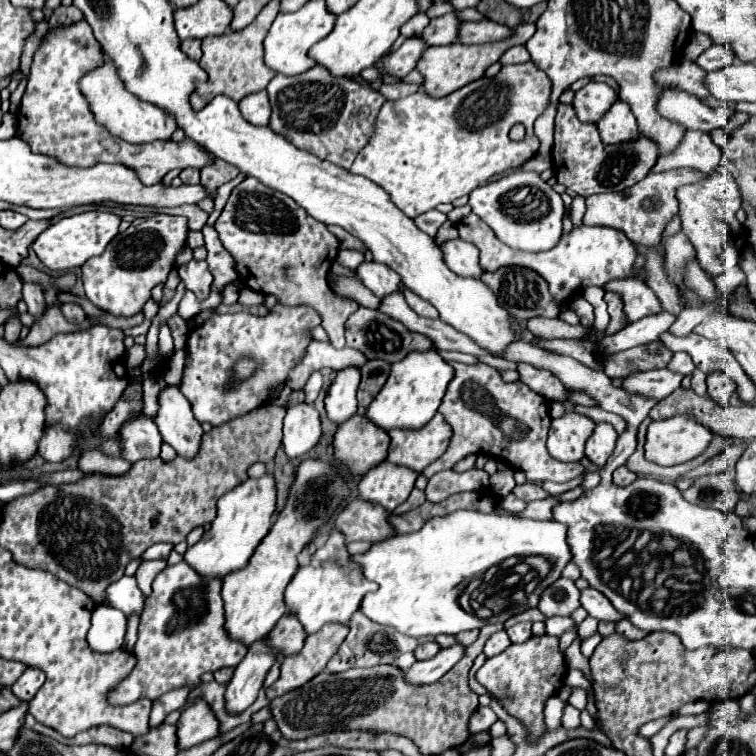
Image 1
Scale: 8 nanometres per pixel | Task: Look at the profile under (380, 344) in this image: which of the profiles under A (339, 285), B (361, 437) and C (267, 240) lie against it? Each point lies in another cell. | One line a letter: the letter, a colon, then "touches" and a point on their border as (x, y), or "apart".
A: touches (369, 307)
B: apart
C: touches (346, 323)

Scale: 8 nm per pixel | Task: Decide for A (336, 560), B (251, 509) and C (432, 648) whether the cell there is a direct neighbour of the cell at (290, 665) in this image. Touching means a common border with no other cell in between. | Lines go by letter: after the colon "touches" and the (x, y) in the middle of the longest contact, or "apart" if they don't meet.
A: touches (326, 625)
B: apart
C: apart

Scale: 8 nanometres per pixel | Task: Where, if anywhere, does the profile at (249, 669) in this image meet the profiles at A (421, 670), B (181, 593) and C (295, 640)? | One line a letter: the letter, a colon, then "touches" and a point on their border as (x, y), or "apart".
A: apart
B: touches (243, 657)
C: touches (272, 647)

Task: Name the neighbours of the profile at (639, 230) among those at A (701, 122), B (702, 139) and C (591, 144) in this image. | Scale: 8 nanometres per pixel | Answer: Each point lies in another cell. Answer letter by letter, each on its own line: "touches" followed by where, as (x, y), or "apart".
A: apart
B: touches (681, 167)
C: touches (618, 191)

